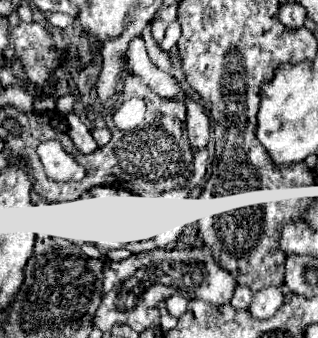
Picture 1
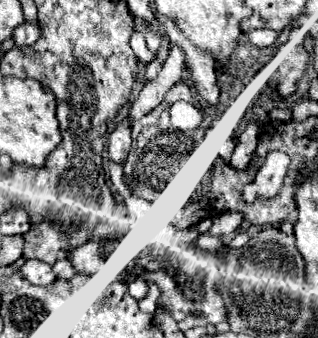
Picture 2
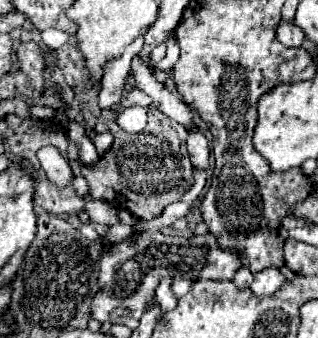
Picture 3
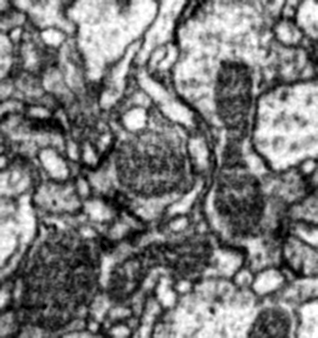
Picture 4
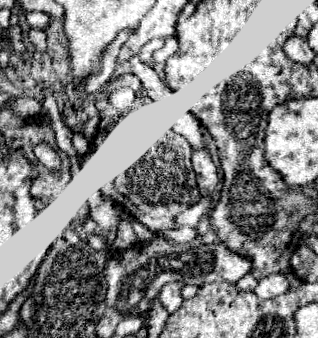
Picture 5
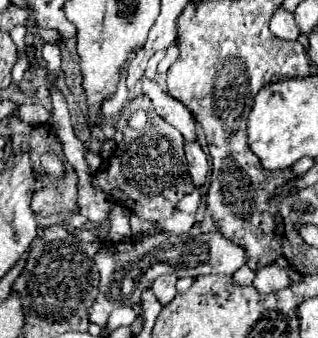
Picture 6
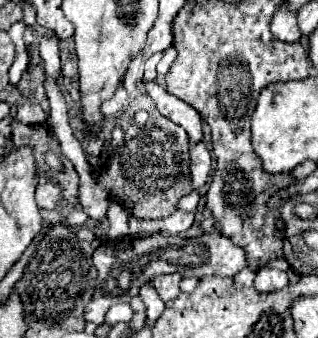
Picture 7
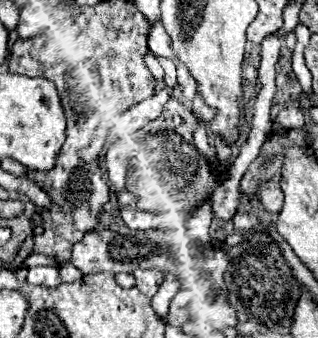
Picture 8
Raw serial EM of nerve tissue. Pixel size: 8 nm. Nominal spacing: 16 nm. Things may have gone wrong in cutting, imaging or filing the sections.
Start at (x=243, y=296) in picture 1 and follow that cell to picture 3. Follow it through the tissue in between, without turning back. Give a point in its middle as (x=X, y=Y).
(x=243, y=278)

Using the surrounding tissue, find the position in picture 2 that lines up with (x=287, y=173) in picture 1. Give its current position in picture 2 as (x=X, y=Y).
(x=29, y=176)

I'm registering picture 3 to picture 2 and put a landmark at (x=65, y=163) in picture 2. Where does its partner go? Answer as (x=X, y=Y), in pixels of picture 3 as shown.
(x=251, y=167)

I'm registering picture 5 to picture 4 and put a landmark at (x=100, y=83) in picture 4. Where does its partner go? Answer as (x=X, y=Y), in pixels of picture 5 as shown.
(x=88, y=64)

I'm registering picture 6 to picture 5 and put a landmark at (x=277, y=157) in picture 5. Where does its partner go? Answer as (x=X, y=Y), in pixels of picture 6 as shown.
(x=259, y=142)

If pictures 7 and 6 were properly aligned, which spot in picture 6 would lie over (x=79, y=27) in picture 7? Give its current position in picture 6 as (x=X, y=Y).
(x=80, y=28)

